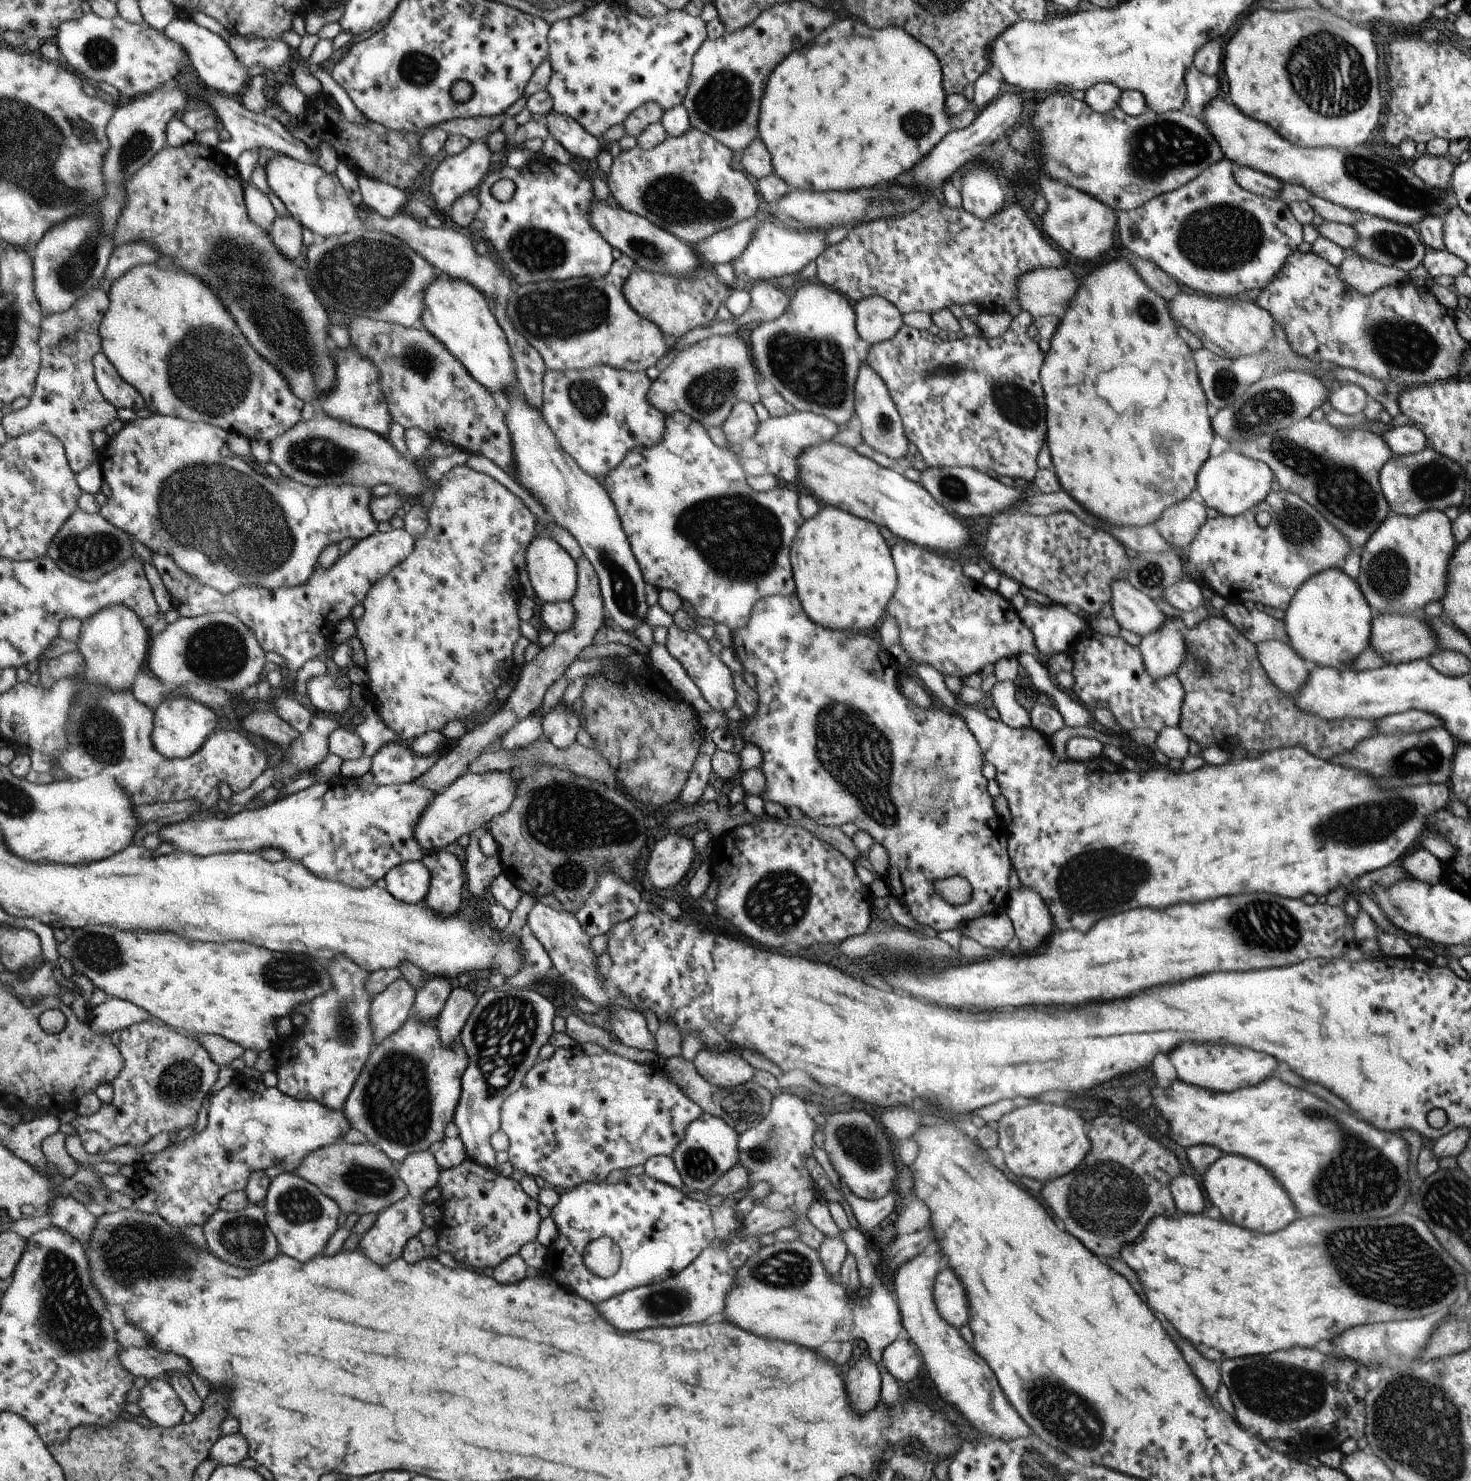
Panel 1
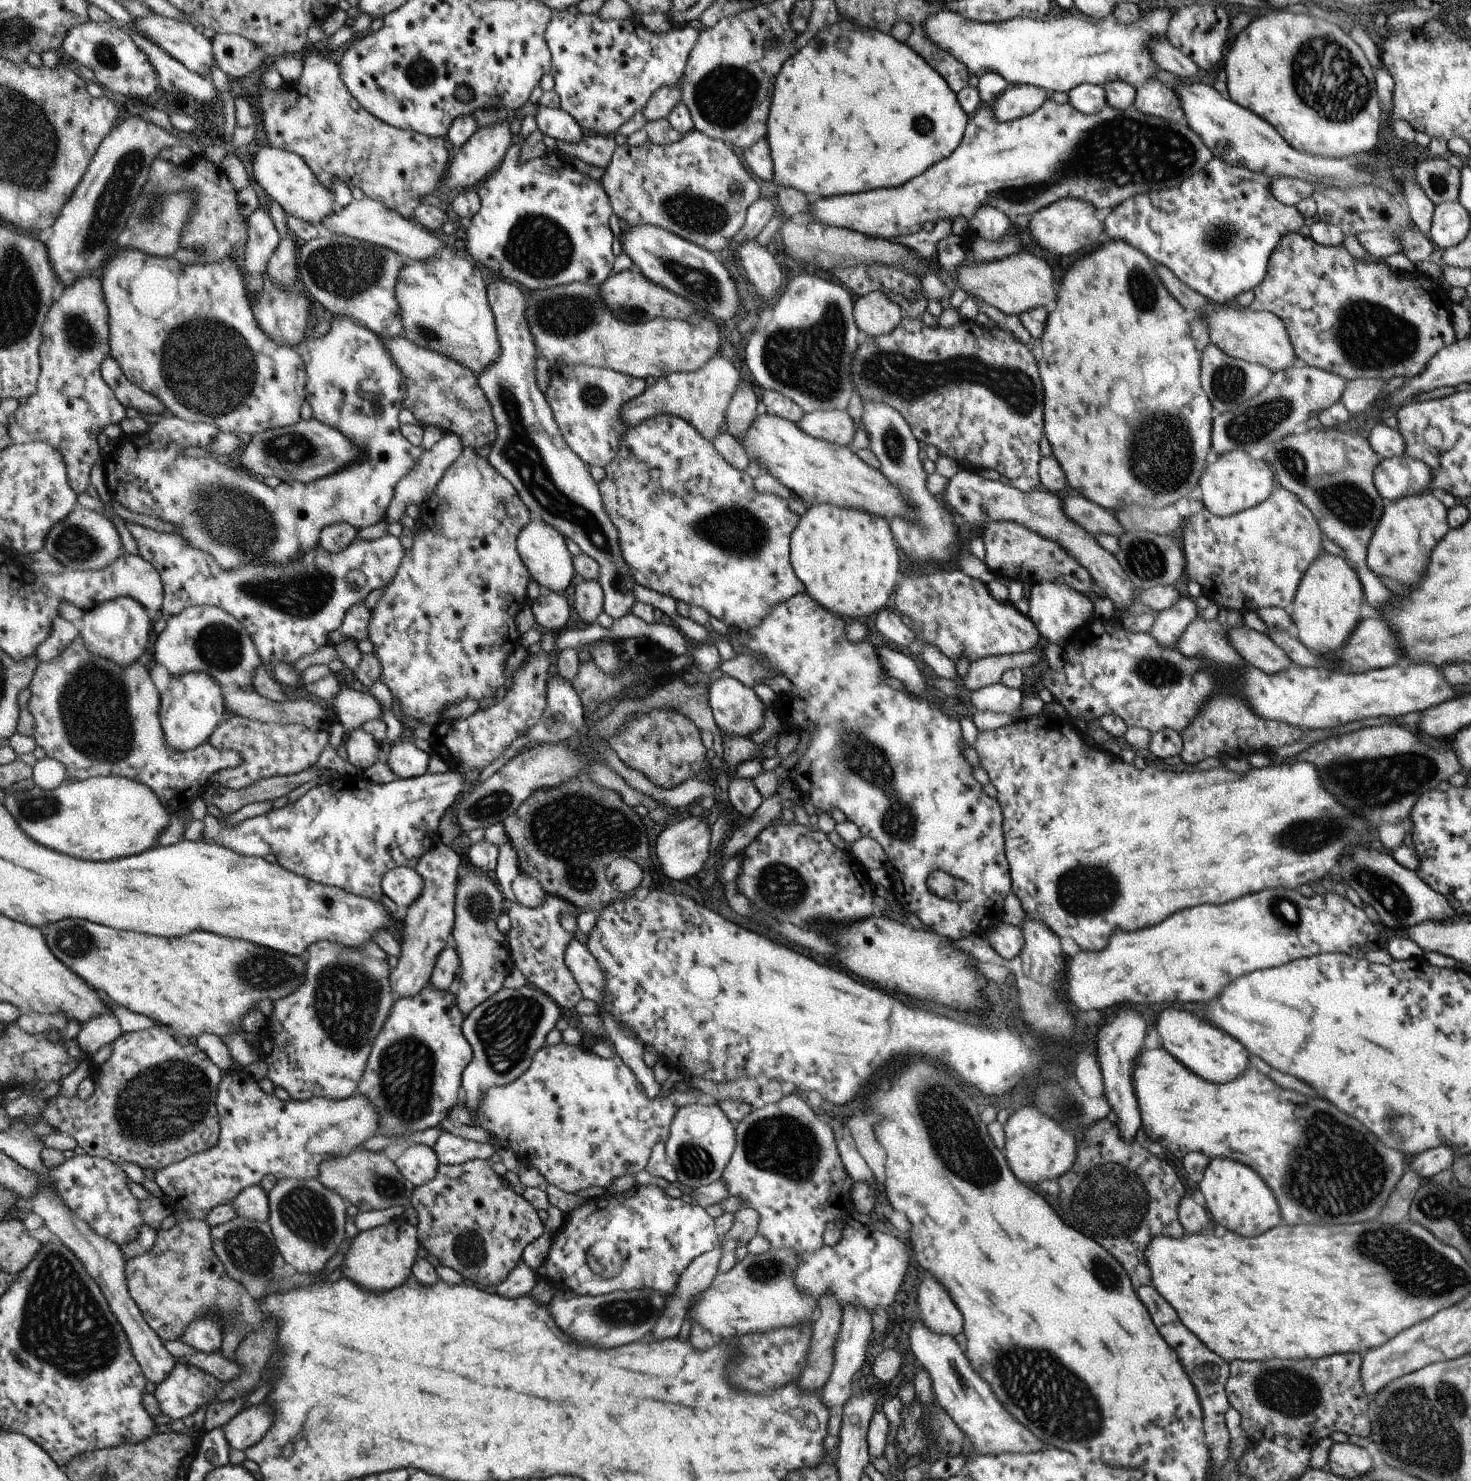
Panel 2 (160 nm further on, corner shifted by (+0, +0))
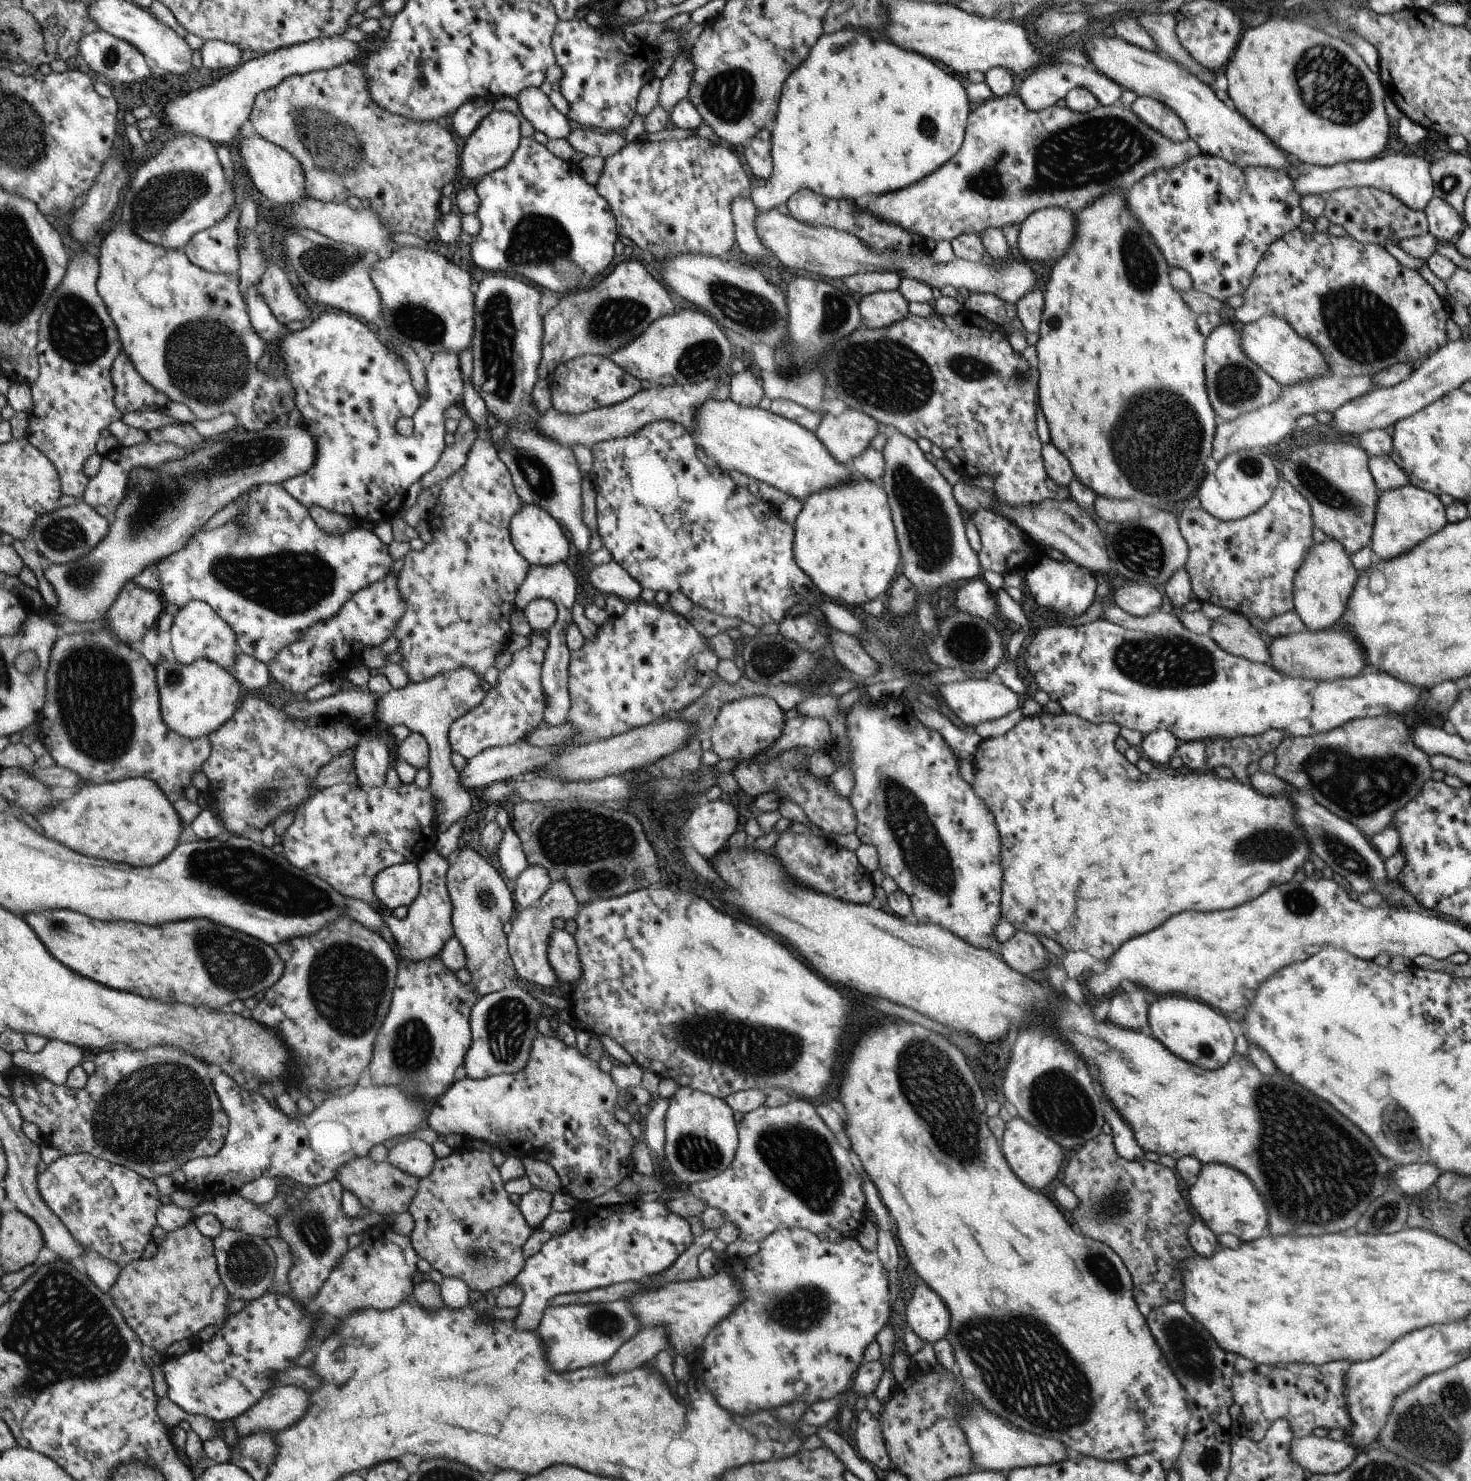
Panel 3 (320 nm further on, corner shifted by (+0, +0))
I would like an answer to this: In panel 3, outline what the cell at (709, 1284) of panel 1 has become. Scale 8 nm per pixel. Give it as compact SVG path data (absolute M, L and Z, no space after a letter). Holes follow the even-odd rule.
M627 1300L589 1305L562 1305L545 1309L542 1340L548 1364L556 1372L572 1372L584 1366L596 1366L614 1356L614 1352L639 1330L639 1319L633 1314Z

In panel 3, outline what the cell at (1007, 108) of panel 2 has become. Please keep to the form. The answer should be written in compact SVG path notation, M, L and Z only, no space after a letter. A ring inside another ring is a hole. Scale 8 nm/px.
M1072 60L1050 61L1040 66L1028 74L1028 78L1019 81L1016 87L1016 93L1021 96L1022 102L1031 111L1040 112L1045 108L1056 105L1060 98L1065 98L1068 91L1076 87L1085 88L1090 91L1097 99L1100 105L1110 106L1120 104L1120 96L1124 89L1095 68L1076 64Z

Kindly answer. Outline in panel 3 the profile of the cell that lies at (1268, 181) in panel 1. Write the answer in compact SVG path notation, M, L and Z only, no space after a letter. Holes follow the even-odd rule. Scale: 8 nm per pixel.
M1390 154L1365 161L1350 161L1335 164L1331 167L1320 165L1307 165L1296 176L1292 176L1295 189L1301 198L1306 195L1327 196L1339 188L1376 187L1393 194L1398 200L1407 204L1409 209L1425 210L1433 193L1433 178L1431 175L1431 162L1422 156L1404 156L1404 154Z

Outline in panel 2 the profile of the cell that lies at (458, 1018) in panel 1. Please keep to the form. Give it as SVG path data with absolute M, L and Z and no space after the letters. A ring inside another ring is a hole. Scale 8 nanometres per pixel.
M478 869L462 873L457 884L457 912L453 926L453 938L461 960L461 980L458 986L457 1007L465 1016L496 995L503 987L506 977L516 968L509 951L508 936L500 932L497 920L502 914L502 892L488 878L485 872Z

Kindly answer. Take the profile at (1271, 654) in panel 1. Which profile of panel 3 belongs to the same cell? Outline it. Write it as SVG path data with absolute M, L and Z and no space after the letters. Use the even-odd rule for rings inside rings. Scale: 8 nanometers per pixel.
M1230 611L1211 622L1208 636L1227 653L1269 664L1270 653L1260 632L1244 615Z

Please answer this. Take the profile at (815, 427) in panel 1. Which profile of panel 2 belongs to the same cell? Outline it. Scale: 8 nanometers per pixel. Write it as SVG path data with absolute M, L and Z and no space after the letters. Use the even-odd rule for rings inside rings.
M841 410L805 413L796 424L814 438L848 448L857 433L853 419L846 411Z

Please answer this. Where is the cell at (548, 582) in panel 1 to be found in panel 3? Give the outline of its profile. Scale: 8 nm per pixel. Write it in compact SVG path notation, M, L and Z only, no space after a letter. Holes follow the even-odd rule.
M522 503L516 515L510 519L509 528L512 530L512 543L514 548L531 565L553 565L560 561L566 561L570 552L570 542L564 536L564 530L560 523L546 509L539 504Z

